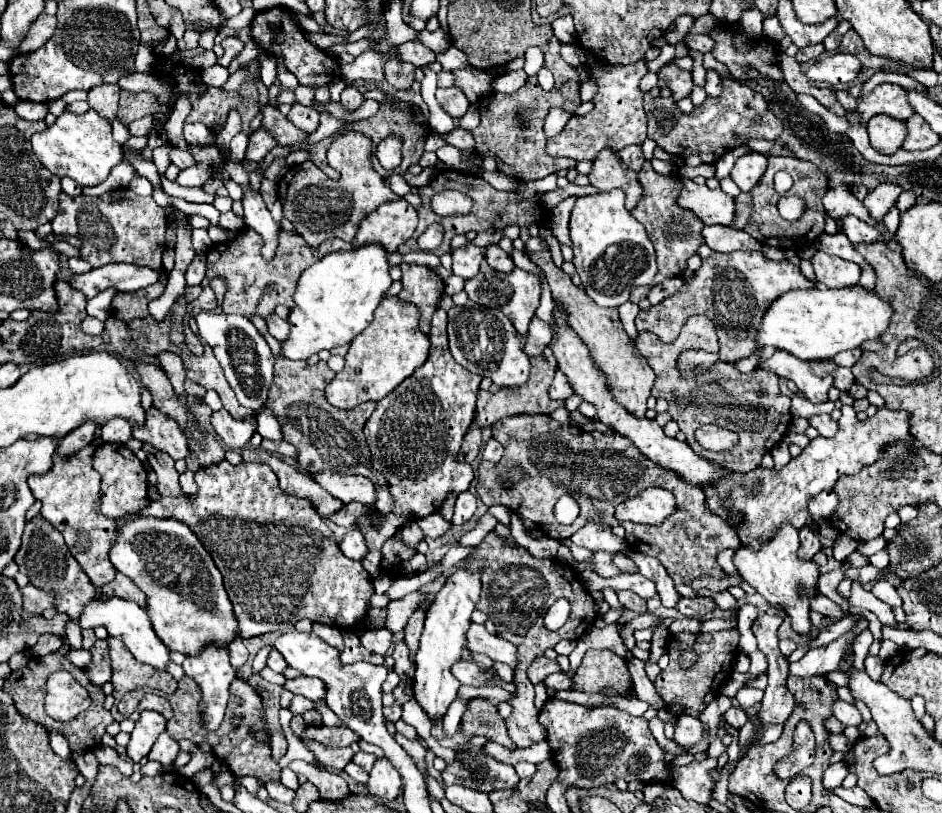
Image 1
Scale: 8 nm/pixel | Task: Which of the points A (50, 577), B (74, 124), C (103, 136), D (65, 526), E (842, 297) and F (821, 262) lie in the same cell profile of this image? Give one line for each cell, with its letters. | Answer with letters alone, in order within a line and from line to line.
A
B C
D
E
F

